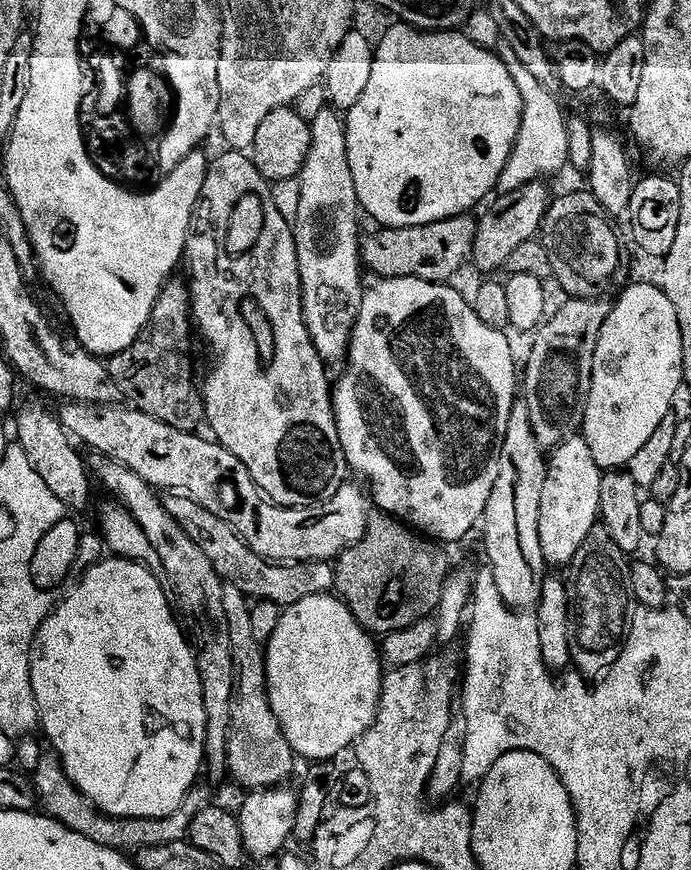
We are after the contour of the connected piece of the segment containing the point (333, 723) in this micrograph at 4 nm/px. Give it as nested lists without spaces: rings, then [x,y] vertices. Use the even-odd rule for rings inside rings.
[[[325,594],[323,596],[311,596],[310,598],[302,598],[302,602],[294,602],[293,604],[287,605],[280,613],[280,621],[278,622],[278,630],[274,630],[272,637],[268,639],[266,645],[266,651],[264,654],[264,661],[266,662],[266,682],[268,683],[268,697],[270,698],[270,706],[274,710],[274,716],[278,718],[278,722],[282,726],[282,734],[286,734],[286,742],[290,742],[293,752],[296,753],[297,757],[303,758],[304,756],[308,759],[308,762],[317,761],[335,761],[338,756],[342,755],[344,751],[351,749],[358,741],[360,741],[364,735],[367,734],[372,728],[372,723],[376,721],[376,715],[380,713],[380,695],[384,692],[384,677],[386,675],[385,665],[382,663],[382,652],[379,647],[376,648],[372,645],[373,637],[370,635],[367,628],[364,628],[358,621],[354,618],[354,614],[350,609],[346,607],[343,600],[340,599],[339,595],[336,594]]]

